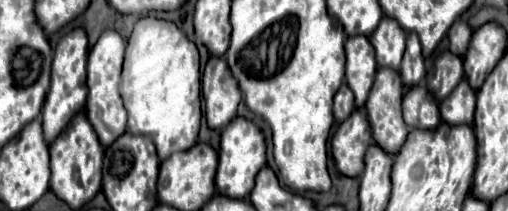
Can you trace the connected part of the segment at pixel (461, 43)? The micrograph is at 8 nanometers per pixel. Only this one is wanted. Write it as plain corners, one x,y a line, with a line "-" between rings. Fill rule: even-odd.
456,20
448,32
448,38
450,38
450,52
464,56
472,38
472,28
468,26
466,20

